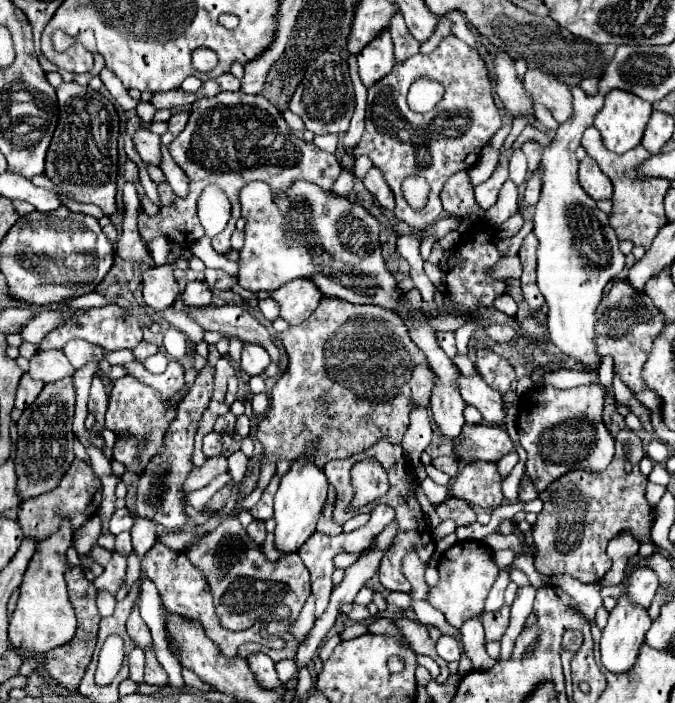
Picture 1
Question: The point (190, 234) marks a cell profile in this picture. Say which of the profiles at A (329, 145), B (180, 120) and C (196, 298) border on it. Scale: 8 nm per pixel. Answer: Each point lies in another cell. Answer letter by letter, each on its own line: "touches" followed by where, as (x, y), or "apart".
A: touches (321, 148)
B: touches (181, 130)
C: apart

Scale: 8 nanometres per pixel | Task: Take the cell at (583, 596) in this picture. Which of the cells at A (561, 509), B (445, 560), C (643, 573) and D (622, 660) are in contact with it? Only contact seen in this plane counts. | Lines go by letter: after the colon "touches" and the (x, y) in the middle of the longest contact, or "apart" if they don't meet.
A: touches (575, 578)
B: apart
C: apart
D: touches (599, 646)

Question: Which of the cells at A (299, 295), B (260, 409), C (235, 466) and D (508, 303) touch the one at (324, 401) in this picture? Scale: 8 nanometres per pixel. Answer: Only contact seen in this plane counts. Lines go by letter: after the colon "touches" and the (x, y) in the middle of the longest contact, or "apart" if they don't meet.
A: touches (309, 314)
B: touches (270, 404)
C: touches (244, 475)
D: apart

